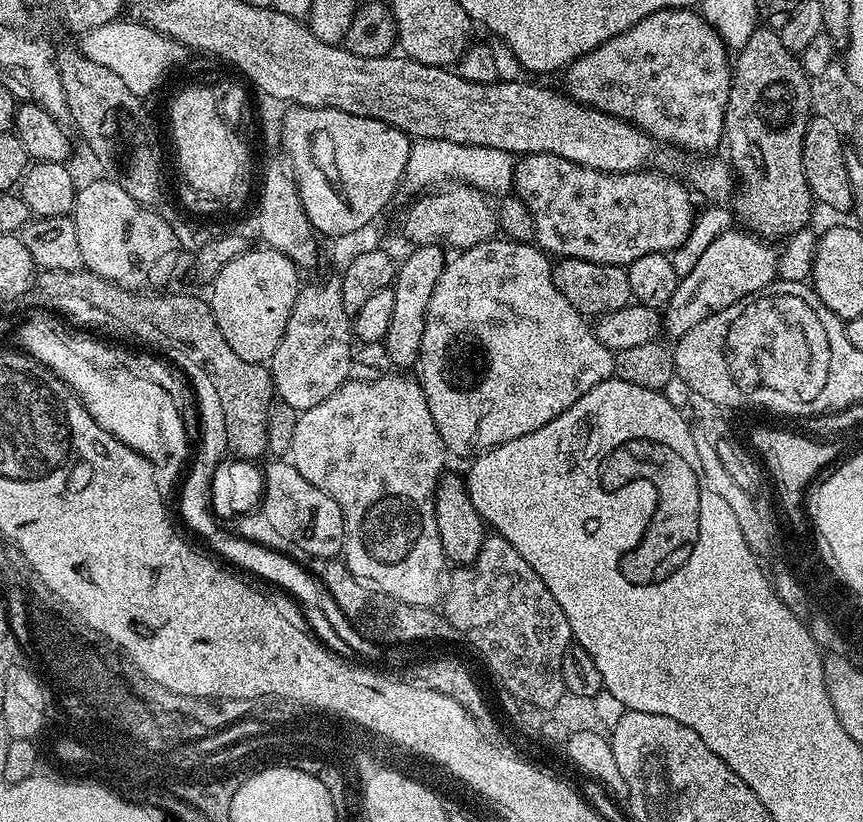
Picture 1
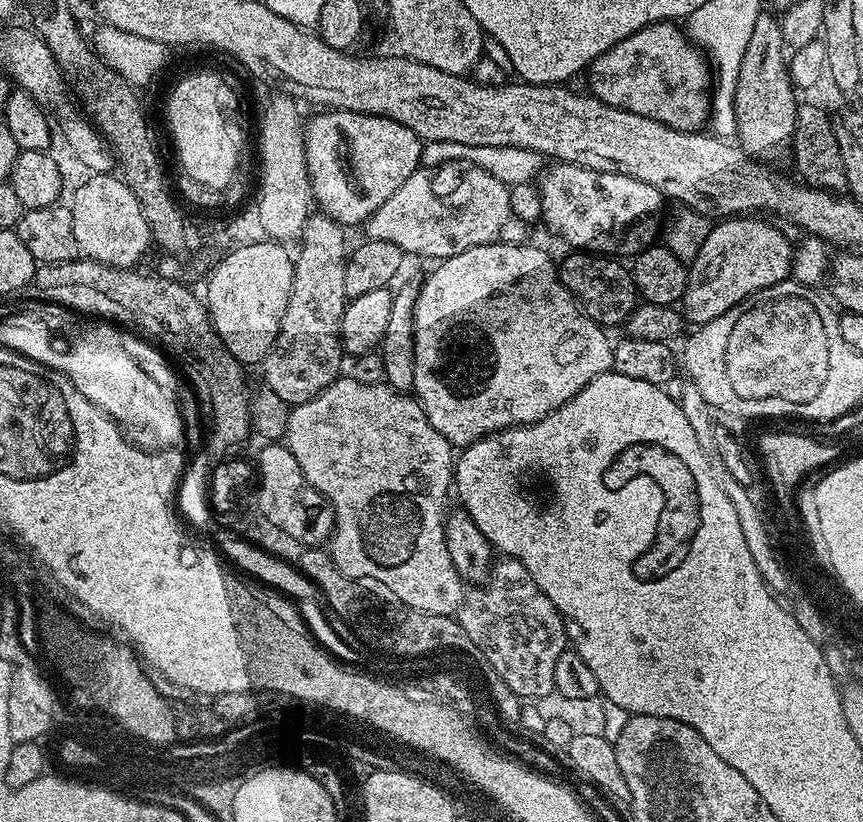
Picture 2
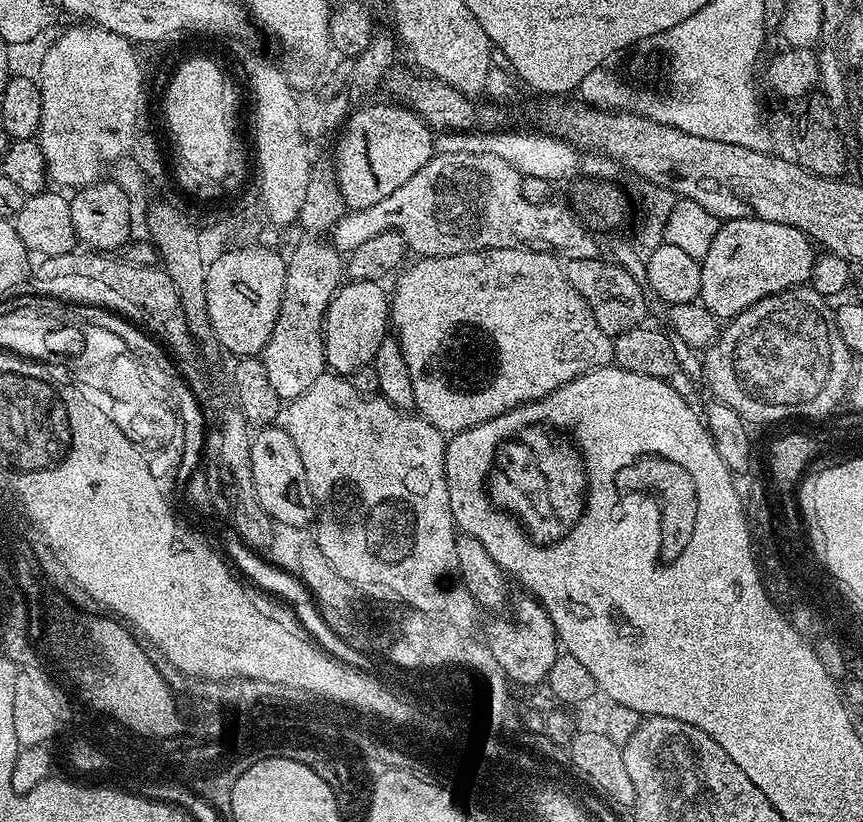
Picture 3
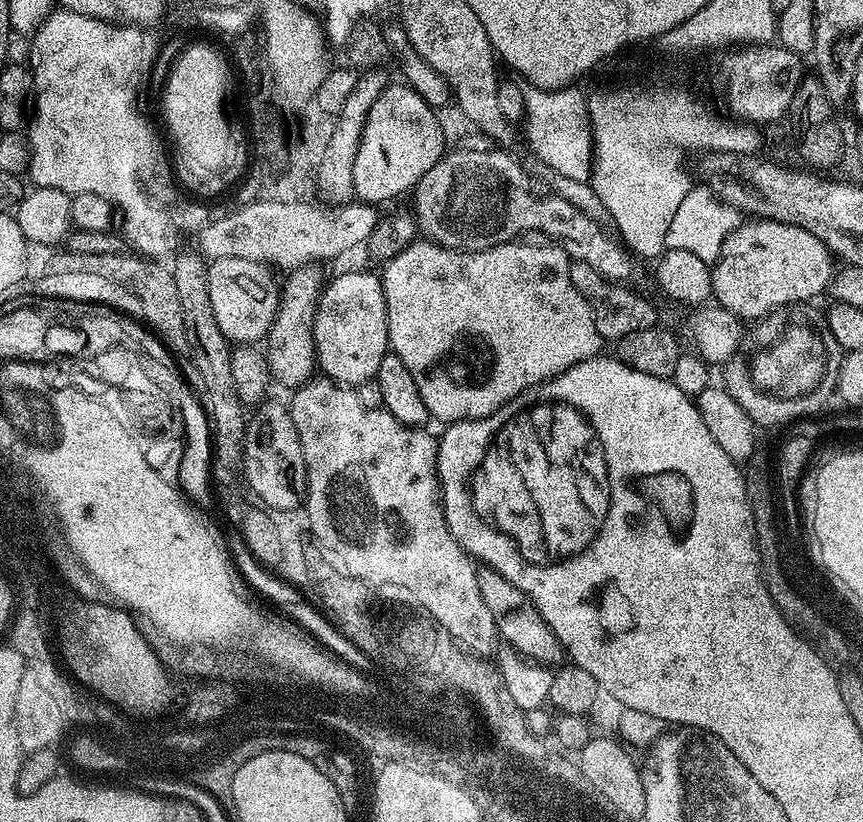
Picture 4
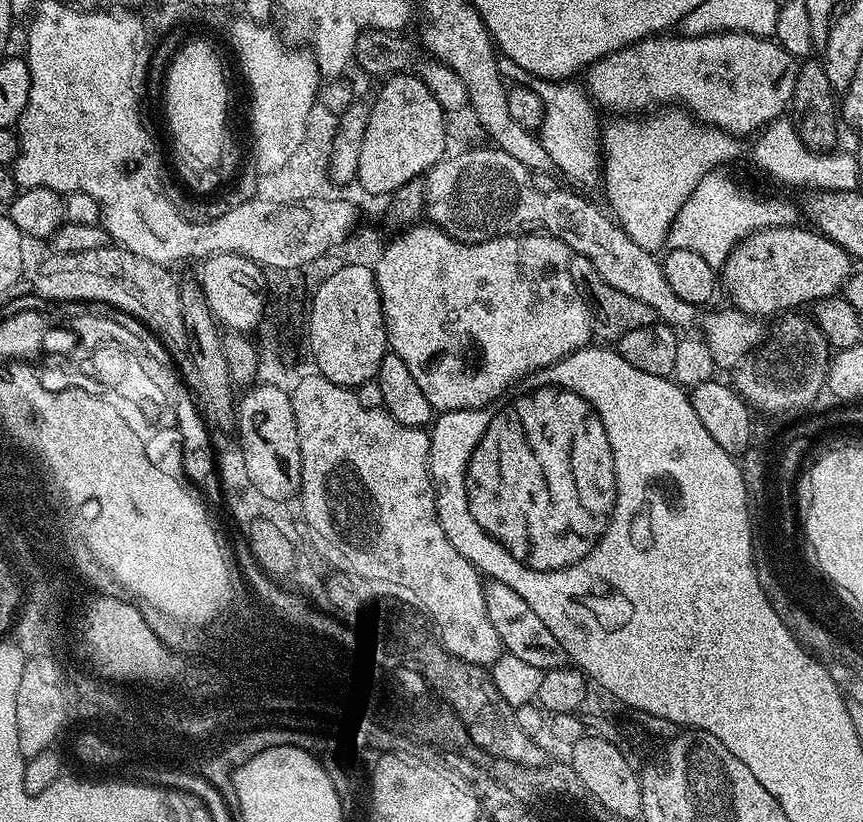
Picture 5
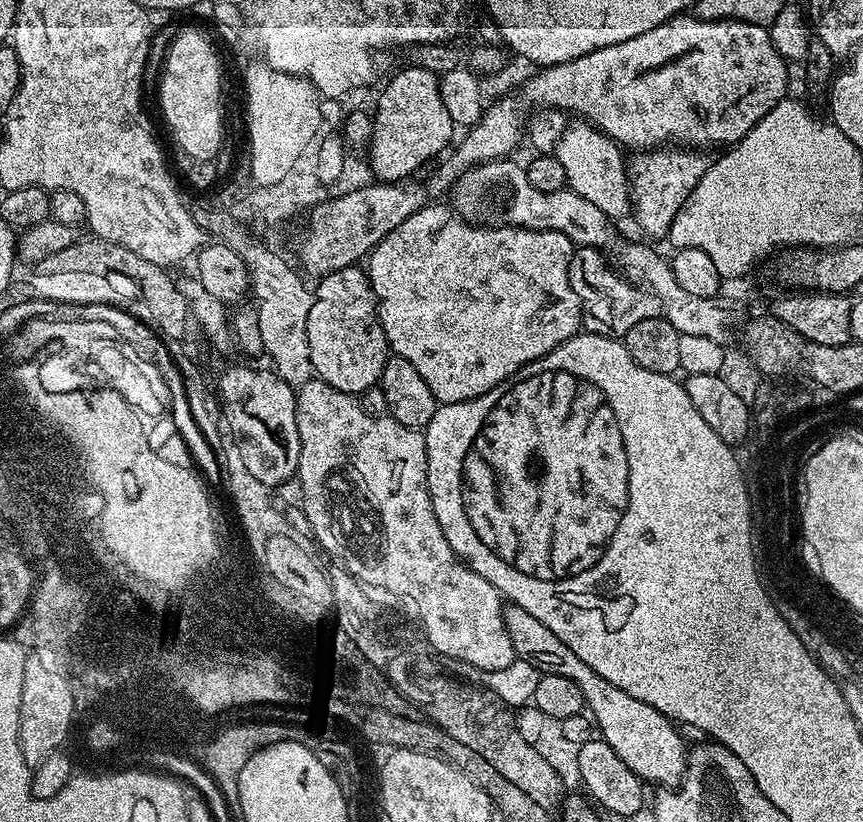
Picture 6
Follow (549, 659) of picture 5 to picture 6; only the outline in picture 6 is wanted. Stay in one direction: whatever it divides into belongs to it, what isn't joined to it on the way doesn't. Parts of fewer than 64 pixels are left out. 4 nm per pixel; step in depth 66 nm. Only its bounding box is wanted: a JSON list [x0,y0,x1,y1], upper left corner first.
[504,603,690,790]

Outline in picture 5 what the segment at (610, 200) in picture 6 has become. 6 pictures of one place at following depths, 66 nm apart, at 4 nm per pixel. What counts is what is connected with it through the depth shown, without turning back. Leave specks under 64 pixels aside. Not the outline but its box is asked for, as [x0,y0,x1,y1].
[538,82,602,189]

